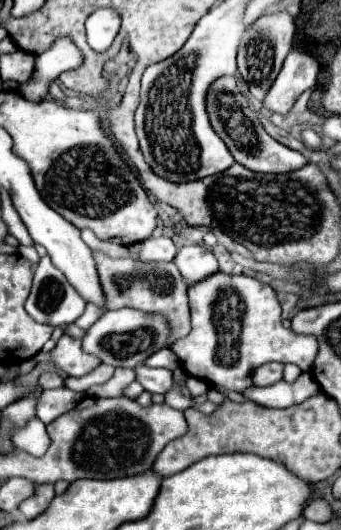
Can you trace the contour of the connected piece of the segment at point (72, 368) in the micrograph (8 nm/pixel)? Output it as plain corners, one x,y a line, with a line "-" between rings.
61,335
61,339
57,341
57,347
53,351
49,351
49,353
41,351
33,359
35,359
35,363
53,363
67,377
83,377
99,365
99,361
95,361
95,357
91,357
89,353
83,353
81,341
75,337
69,337
69,335

